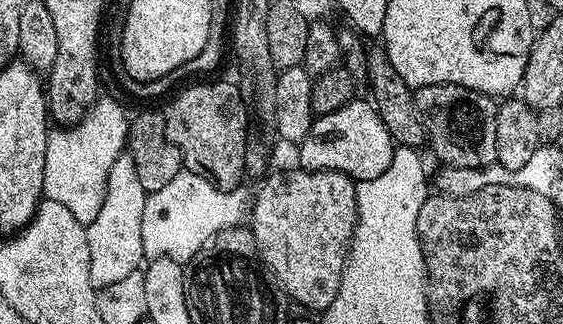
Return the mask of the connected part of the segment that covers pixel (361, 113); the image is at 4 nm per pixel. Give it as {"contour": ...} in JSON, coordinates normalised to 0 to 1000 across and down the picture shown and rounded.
{"contour":[[[629,315],[595,340],[588,352],[563,358],[558,367],[545,426],[531,451],[531,469],[535,469],[533,515],[544,531],[607,531],[622,543],[631,562],[647,562],[673,549],[694,512],[700,466],[702,448],[694,414],[687,401],[687,389],[680,389],[670,336],[655,315],[648,315],[648,321]]]}

